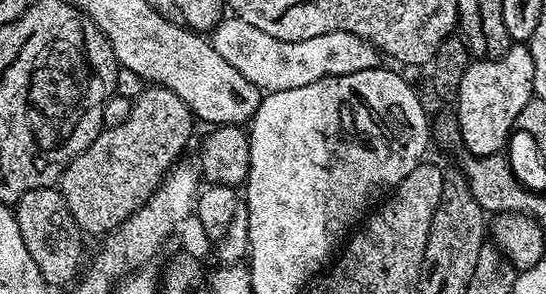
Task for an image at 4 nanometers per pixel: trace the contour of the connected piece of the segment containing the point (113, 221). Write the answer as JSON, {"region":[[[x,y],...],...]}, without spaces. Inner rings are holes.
{"region":[[[146,87],[138,97],[132,98],[132,103],[127,119],[123,119],[123,123],[118,125],[102,128],[101,134],[93,140],[91,147],[80,153],[61,175],[61,194],[82,234],[108,235],[140,205],[144,205],[161,184],[165,174],[180,158],[177,156],[184,151],[185,144],[193,133],[193,112],[187,107],[187,103],[183,103],[183,99],[179,99],[179,95],[175,95],[170,89]]]}

